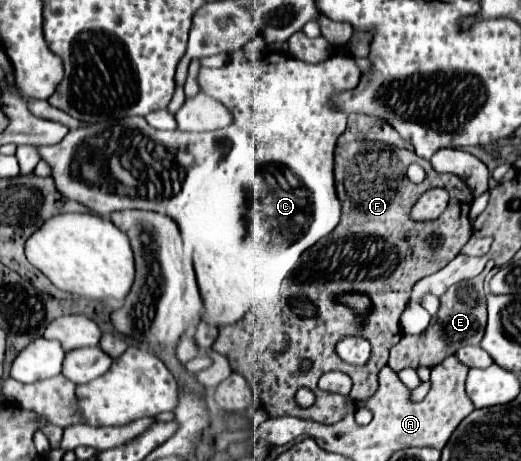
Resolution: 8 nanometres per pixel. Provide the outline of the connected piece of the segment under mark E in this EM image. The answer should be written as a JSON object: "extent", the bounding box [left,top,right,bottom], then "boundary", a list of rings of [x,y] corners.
{"extent":[388,260,494,372],"boundary":[[[490,260],[486,270],[466,282],[460,282],[452,286],[442,298],[440,298],[440,310],[432,318],[428,330],[422,336],[402,336],[402,340],[392,348],[388,366],[392,366],[394,372],[400,372],[404,368],[418,370],[420,366],[434,368],[440,364],[444,358],[456,354],[462,346],[478,346],[480,340],[484,338],[484,328],[486,328],[486,292],[484,292],[484,278],[492,270],[494,262]]]}

